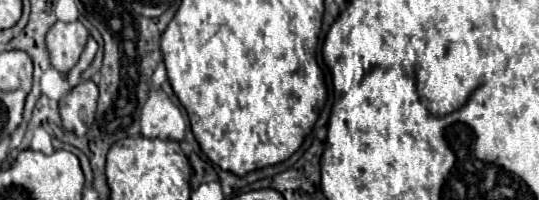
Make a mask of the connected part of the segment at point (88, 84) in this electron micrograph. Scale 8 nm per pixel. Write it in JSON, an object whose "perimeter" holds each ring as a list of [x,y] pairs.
{"perimeter":[[[81,80],[75,88],[69,88],[67,94],[59,98],[59,114],[63,128],[77,136],[83,136],[95,120],[97,98],[99,90],[93,80]]]}

